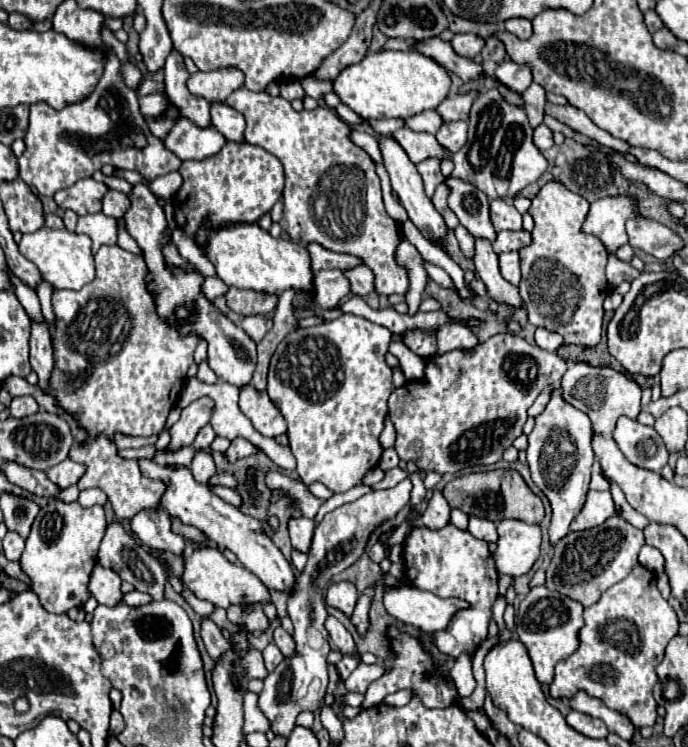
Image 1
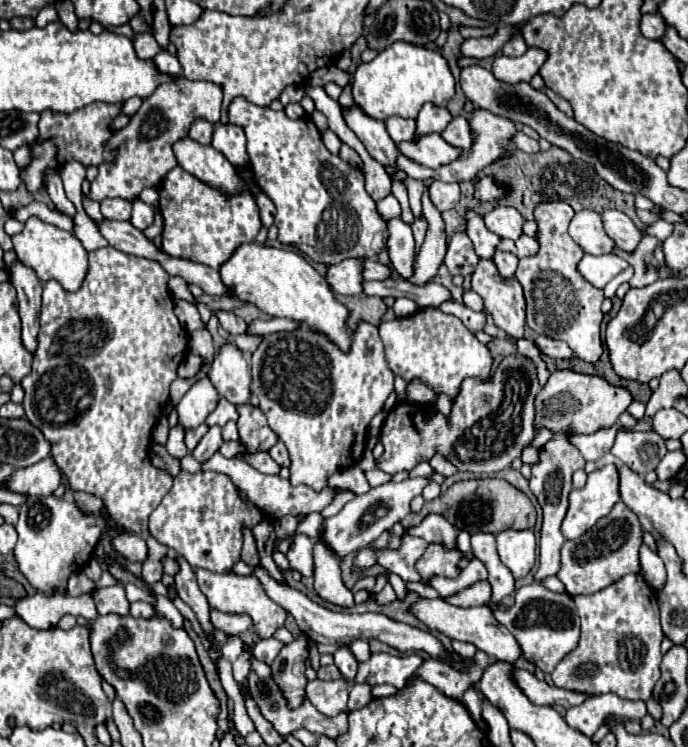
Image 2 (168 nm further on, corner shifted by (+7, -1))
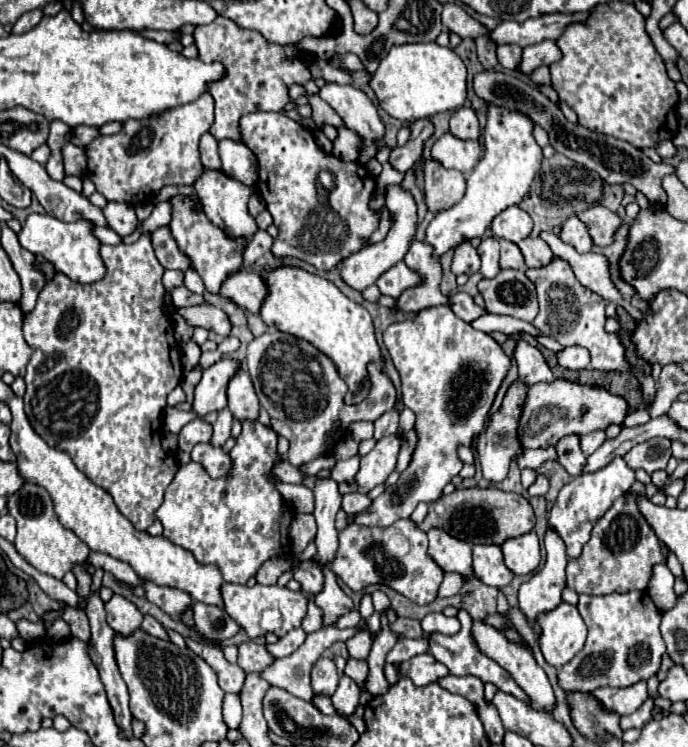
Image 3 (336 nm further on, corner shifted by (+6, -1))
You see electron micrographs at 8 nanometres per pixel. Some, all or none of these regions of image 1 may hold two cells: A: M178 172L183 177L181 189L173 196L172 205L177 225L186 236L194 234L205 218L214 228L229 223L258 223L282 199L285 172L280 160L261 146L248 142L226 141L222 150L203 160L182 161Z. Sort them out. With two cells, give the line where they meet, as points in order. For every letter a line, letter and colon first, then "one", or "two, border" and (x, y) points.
A: one

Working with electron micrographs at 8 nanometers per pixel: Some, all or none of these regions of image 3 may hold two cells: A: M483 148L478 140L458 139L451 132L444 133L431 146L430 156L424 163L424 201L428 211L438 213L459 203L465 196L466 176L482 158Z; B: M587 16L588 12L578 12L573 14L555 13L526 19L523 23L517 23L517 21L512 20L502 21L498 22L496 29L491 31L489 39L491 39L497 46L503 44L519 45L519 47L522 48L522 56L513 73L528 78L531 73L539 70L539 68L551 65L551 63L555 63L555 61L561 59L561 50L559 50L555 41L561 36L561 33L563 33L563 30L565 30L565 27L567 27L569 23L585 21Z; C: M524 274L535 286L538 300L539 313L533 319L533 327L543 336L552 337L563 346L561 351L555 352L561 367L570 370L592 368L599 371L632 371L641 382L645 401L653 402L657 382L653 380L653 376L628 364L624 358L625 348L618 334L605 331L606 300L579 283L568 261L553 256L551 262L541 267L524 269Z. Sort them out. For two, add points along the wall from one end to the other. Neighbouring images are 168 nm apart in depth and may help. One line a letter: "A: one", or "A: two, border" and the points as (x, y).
A: two, border (428, 159), (431, 158), (447, 168), (459, 170), (466, 175)
B: two, border (554, 41), (543, 39), (522, 48)
C: two, border (563, 347), (568, 345), (583, 346), (589, 353), (590, 367)

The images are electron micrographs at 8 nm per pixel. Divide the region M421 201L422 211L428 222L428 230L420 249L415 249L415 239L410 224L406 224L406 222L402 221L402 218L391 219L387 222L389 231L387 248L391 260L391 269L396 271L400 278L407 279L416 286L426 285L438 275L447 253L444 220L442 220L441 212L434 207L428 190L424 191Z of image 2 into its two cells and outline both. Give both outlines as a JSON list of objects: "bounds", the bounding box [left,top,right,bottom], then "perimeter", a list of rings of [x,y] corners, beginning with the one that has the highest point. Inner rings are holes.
[{"bounds":[407,191,447,286],"perimeter":[[[429,191],[422,195],[422,211],[428,222],[428,230],[420,249],[415,252],[412,275],[407,280],[416,286],[426,285],[438,275],[447,253],[447,239],[441,212],[434,207]]]},{"bounds":[387,218,415,279],"perimeter":[[[402,218],[391,219],[387,222],[389,236],[387,248],[391,269],[396,271],[400,278],[407,279],[412,275],[414,264],[415,239],[410,224],[402,221]]]}]

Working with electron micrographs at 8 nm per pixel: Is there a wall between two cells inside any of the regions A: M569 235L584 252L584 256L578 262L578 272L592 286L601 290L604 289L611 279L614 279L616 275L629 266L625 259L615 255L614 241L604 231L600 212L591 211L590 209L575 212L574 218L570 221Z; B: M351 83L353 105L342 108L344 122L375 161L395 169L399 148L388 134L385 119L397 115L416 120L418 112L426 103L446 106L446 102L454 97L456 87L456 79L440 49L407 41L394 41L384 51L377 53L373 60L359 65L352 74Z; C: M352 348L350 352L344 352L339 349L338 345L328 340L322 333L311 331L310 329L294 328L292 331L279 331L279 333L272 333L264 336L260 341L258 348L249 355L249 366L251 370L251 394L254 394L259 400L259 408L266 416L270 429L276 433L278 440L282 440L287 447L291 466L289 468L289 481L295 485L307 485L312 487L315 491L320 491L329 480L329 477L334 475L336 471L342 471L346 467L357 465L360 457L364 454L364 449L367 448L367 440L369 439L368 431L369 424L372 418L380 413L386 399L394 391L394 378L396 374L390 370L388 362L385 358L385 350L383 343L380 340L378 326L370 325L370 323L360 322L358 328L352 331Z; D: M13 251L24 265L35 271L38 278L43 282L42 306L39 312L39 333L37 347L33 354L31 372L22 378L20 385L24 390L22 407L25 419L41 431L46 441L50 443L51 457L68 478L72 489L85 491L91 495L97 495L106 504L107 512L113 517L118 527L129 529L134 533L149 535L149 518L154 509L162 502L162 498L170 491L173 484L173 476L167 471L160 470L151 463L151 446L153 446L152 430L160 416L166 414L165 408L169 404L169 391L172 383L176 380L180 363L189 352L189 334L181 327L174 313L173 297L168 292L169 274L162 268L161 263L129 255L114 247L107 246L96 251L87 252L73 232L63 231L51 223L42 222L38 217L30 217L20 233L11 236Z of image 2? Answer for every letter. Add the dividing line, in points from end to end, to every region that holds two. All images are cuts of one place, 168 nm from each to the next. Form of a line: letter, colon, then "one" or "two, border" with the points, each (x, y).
A: two, border (613, 251), (597, 255), (584, 254)
B: two, border (353, 102), (371, 117), (384, 121)
C: one
D: two, border (89, 252), (86, 274), (81, 285), (76, 290), (65, 290), (55, 279), (43, 282)

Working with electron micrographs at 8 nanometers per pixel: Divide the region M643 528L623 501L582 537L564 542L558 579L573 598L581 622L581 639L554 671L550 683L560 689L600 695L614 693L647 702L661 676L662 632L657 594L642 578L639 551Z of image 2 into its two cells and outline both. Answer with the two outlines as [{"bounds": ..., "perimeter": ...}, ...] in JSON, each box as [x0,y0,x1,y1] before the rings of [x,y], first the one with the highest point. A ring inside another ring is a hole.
[{"bounds":[557,500,643,598],"perimeter":[[[620,500],[606,517],[599,519],[582,537],[565,541],[557,576],[567,594],[572,598],[576,595],[591,595],[616,583],[625,575],[641,574],[639,551],[643,547],[643,534],[637,515]]]},{"bounds":[550,573,665,702],"perimeter":[[[631,573],[596,593],[573,597],[581,622],[581,639],[556,665],[550,683],[575,693],[614,693],[623,699],[647,702],[661,676],[661,643],[665,639],[657,594],[641,574]]]}]

